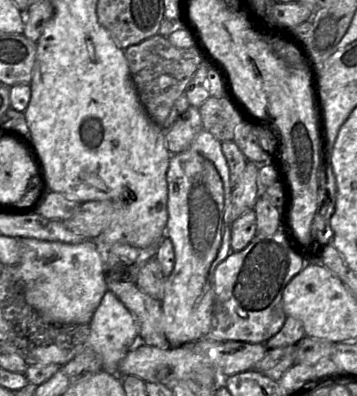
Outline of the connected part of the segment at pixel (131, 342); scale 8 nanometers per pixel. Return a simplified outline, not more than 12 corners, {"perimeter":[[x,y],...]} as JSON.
{"perimeter":[[106,291],[90,324],[87,348],[102,370],[139,341],[135,316]]}

